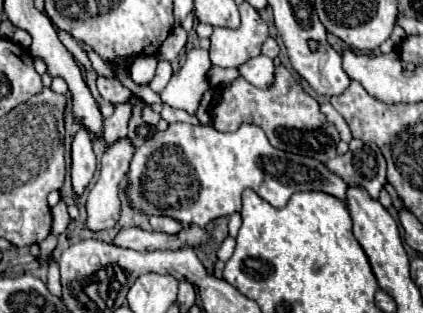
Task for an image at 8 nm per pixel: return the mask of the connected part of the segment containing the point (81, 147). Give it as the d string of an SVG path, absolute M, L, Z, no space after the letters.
M80 128L72 142L72 186L76 194L82 194L96 170L96 154L92 138L86 128Z

